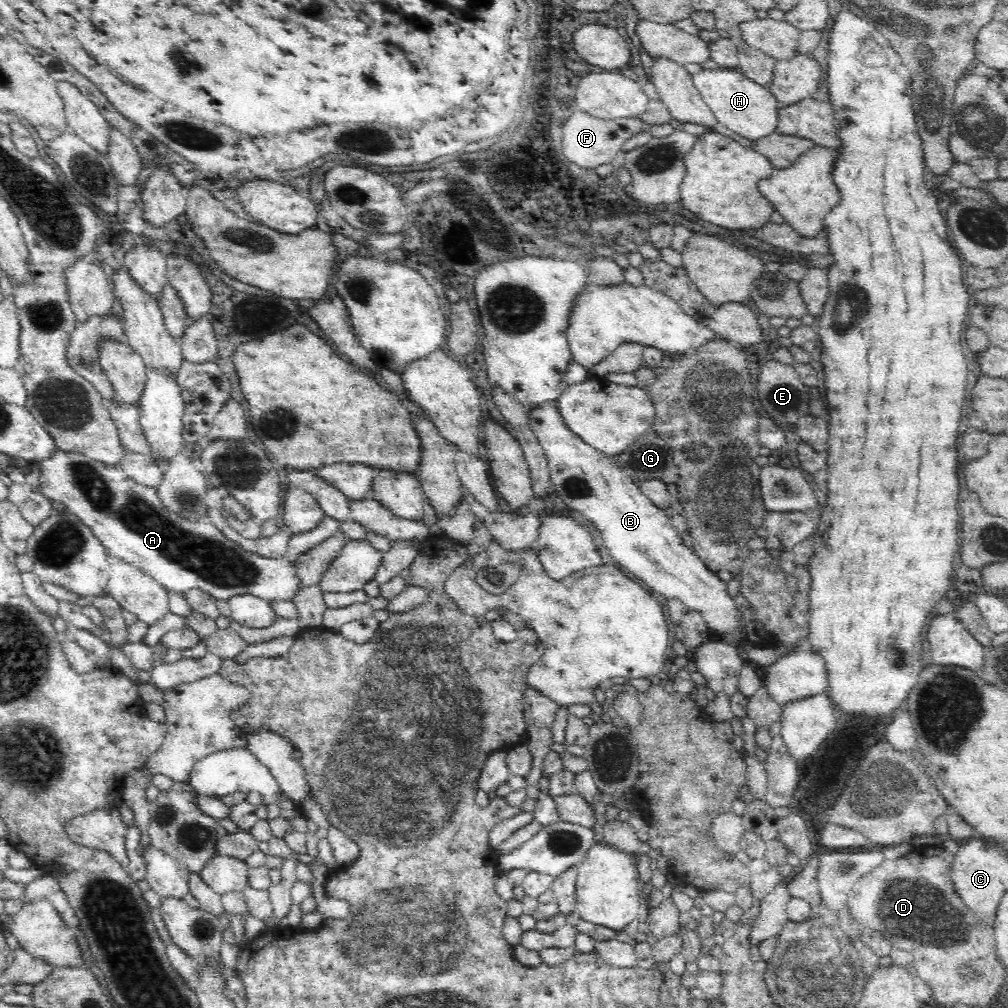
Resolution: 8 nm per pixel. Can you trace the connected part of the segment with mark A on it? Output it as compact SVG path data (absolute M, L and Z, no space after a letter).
M60 449L57 450L56 455L52 455L41 464L41 490L44 496L49 496L53 502L63 502L65 511L73 512L81 518L106 547L108 554L133 564L166 590L175 593L184 594L192 589L200 589L218 600L227 601L238 595L254 595L269 602L292 601L302 588L301 577L297 573L297 562L306 552L310 552L318 544L334 536L341 523L339 520L325 516L316 528L309 530L310 532L292 535L289 551L284 556L260 556L230 541L206 517L190 520L180 512L172 512L162 504L158 486L136 483L128 478L118 465L106 465L79 452L64 452Z

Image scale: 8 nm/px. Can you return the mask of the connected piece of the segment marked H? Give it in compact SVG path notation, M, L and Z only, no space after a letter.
M737 69L705 70L691 76L694 87L706 101L714 116L735 134L758 140L772 134L778 126L778 105L768 86L762 86Z

